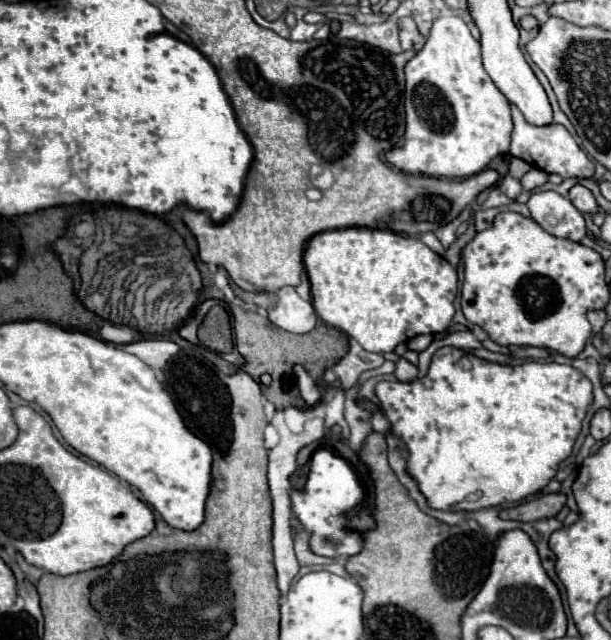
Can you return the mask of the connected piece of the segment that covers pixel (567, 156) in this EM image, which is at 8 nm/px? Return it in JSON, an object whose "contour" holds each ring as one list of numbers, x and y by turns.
{"contour":[[511,104,513,110,513,122,515,122,515,130,513,130,513,138,511,138,511,148,509,154,523,158,525,162,529,162,535,168,541,168,545,172,555,172,563,178,589,178,595,172,593,162,587,158,587,154,577,146,577,142,573,140,573,136,559,124,549,124,549,126,529,126,523,118,521,112]]}

